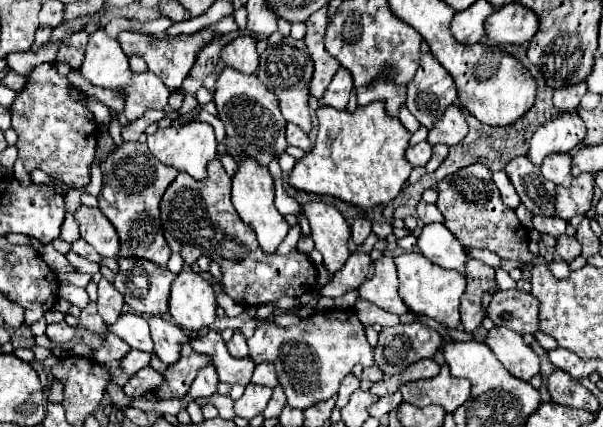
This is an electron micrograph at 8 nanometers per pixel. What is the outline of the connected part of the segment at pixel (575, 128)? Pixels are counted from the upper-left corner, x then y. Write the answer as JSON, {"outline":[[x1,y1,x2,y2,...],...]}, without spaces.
{"outline":[[560,113,534,133,530,143,530,161,540,165,550,153,568,153,582,143,584,135,586,125,578,113]]}

